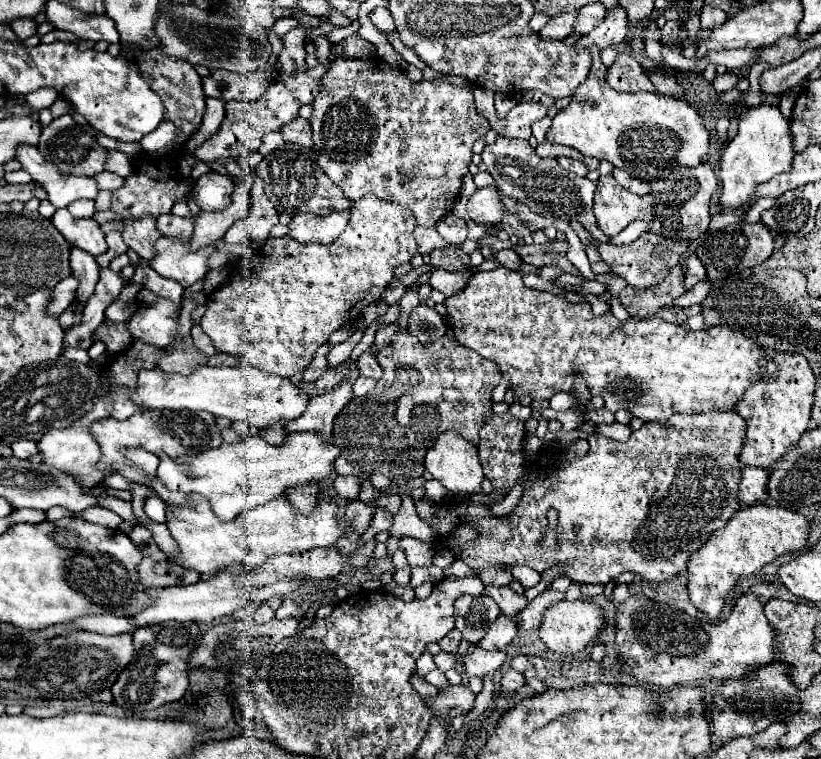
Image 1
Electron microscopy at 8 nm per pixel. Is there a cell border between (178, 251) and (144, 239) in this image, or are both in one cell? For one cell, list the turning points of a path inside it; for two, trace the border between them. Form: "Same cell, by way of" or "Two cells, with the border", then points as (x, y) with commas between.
Two cells, with the border (147, 261), (151, 260), (156, 255), (155, 243), (161, 238), (161, 236)

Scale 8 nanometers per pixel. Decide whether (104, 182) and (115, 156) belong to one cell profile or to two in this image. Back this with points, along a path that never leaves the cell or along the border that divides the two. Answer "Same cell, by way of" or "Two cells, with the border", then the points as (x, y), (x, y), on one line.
Two cells, with the border (105, 171), (113, 172), (114, 174), (120, 176), (120, 178), (125, 179)

